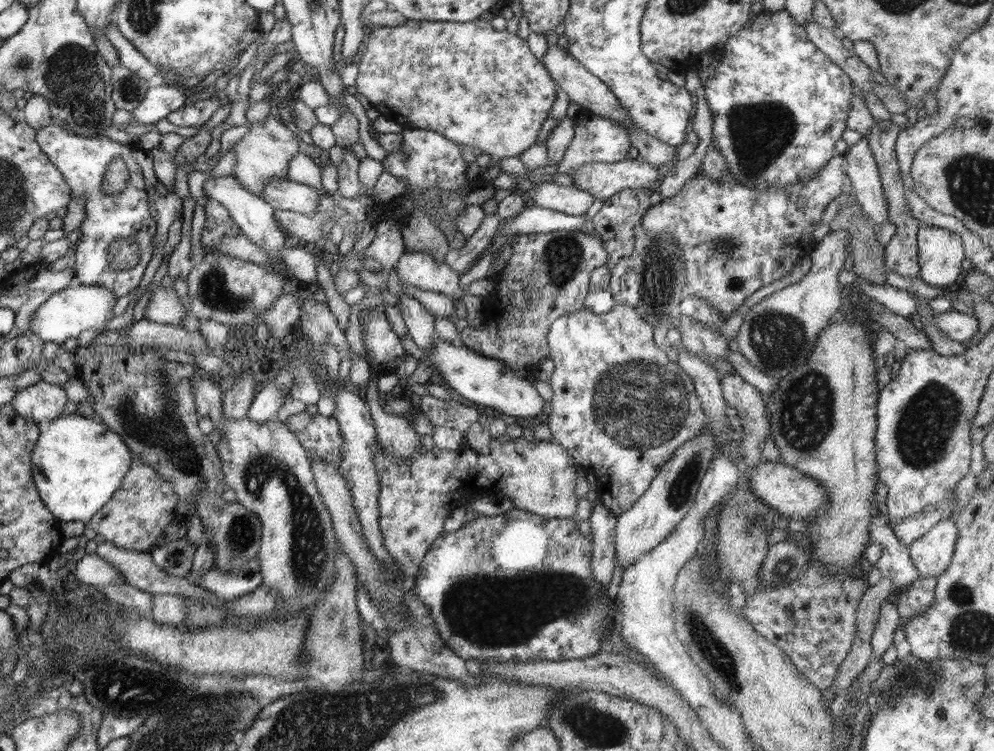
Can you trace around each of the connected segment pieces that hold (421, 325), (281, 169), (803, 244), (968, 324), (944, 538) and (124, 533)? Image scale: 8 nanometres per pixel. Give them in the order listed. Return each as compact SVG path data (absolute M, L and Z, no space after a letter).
M404 292L396 297L399 298L398 308L408 328L409 337L422 351L428 351L432 347L432 341L437 338L434 315L429 314L418 300Z
M273 110L267 120L252 123L250 131L230 149L236 151L238 160L233 176L248 192L263 196L264 187L269 181L287 178L289 162L299 153L300 145L299 135L294 135Z
M836 154L816 176L785 188L764 190L738 182L728 169L719 180L711 180L704 176L700 167L674 197L666 197L651 205L641 225L652 235L668 233L673 238L685 262L684 292L688 297L704 298L720 312L720 316L728 319L757 290L789 275L796 262L813 249L816 244L813 232L818 227L814 226L814 221L820 221L828 204L851 187L845 164L844 155Z
M955 309L934 315L934 326L955 342L966 344L978 332L978 320L974 315L963 314Z
M954 517L944 518L909 546L919 577L937 579L946 571L950 566L957 538L958 527Z
M136 459L136 462L132 462L131 469L124 477L118 492L87 525L94 528L100 536L104 536L106 542L111 542L118 548L147 551L162 537L168 525L174 521L188 520L186 515L176 512L178 502L179 495L173 483L160 475L154 467Z

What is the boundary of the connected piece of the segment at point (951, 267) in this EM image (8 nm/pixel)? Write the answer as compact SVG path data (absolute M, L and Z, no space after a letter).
M922 225L917 232L919 275L934 288L959 283L965 248L961 237L944 228Z

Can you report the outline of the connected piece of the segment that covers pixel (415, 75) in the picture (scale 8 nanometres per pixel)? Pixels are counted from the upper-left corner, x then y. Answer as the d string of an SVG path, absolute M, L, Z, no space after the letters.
M476 19L472 22L428 22L408 20L402 26L376 27L368 36L365 52L358 62L359 73L356 80L357 92L366 96L369 103L380 115L403 128L433 130L443 134L448 140L467 148L480 148L482 153L491 154L492 159L502 160L506 157L519 157L521 154L536 144L543 122L549 117L552 104L556 100L556 92L559 90L556 82L550 78L548 69L539 58L529 49L528 43L517 34L506 31L498 31L492 27L486 19Z

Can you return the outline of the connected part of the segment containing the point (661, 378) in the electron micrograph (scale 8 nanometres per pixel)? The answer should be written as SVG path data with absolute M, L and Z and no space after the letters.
M615 303L606 314L593 314L592 312L581 309L567 313L565 316L556 319L550 326L550 331L546 336L548 340L548 359L555 365L552 376L548 384L553 390L553 399L549 402L548 428L550 429L551 441L563 446L567 453L572 456L577 466L584 470L589 470L595 474L598 492L594 494L595 498L600 499L602 504L612 511L612 514L618 516L625 510L631 509L632 505L648 490L651 482L660 472L660 467L668 462L669 458L684 443L696 438L702 429L706 427L706 416L700 402L700 397L695 391L692 377L676 362L670 362L667 356L667 349L656 346L653 336L653 327L640 314L636 313L632 306L624 303Z

